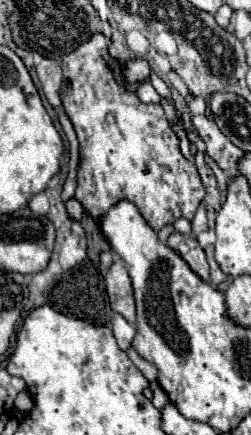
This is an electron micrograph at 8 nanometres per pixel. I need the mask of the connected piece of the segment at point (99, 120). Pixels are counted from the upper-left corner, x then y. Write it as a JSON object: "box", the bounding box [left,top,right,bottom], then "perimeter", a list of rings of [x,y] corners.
{"box":[61,34,205,232],"perimeter":[[[93,34],[85,44],[77,46],[71,54],[63,56],[63,82],[61,82],[61,102],[79,138],[79,174],[75,198],[81,202],[83,210],[97,222],[121,200],[133,202],[145,222],[159,232],[163,226],[173,224],[181,216],[193,220],[199,202],[205,196],[205,188],[191,160],[185,160],[179,150],[179,138],[173,132],[161,104],[143,104],[137,92],[131,92],[123,78],[121,62],[109,56],[111,40],[103,34]]]}

